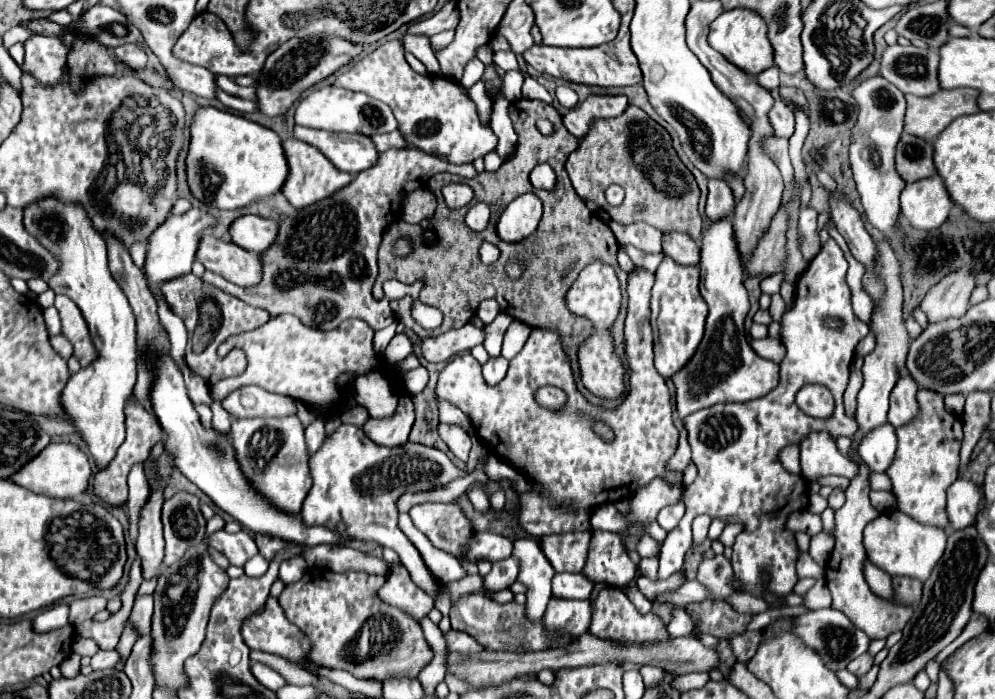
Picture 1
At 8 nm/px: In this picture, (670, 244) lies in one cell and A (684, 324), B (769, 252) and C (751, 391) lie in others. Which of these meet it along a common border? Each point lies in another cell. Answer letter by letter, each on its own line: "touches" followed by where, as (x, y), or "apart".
A: touches (677, 262)
B: apart
C: touches (700, 253)

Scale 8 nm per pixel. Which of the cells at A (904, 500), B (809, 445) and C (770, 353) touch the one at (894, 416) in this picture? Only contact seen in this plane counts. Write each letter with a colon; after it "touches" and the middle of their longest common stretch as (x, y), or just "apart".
A: touches (915, 414)
B: apart
C: apart

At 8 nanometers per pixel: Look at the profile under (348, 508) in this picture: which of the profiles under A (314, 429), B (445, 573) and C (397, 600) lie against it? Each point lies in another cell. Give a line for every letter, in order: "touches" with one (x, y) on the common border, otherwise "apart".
A: touches (318, 449)
B: touches (418, 551)
C: touches (415, 583)

